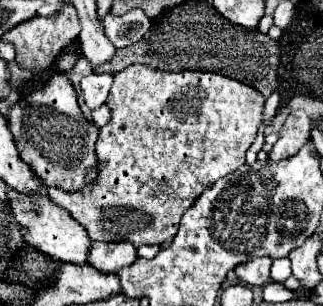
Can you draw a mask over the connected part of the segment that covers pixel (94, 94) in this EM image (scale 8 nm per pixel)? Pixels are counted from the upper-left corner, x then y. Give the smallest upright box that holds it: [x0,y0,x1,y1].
[81,73,113,109]

